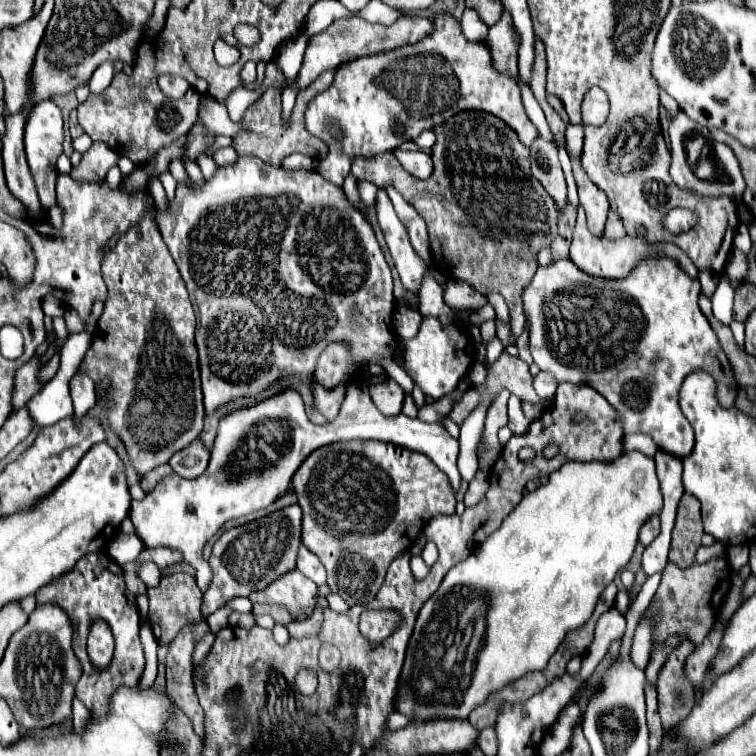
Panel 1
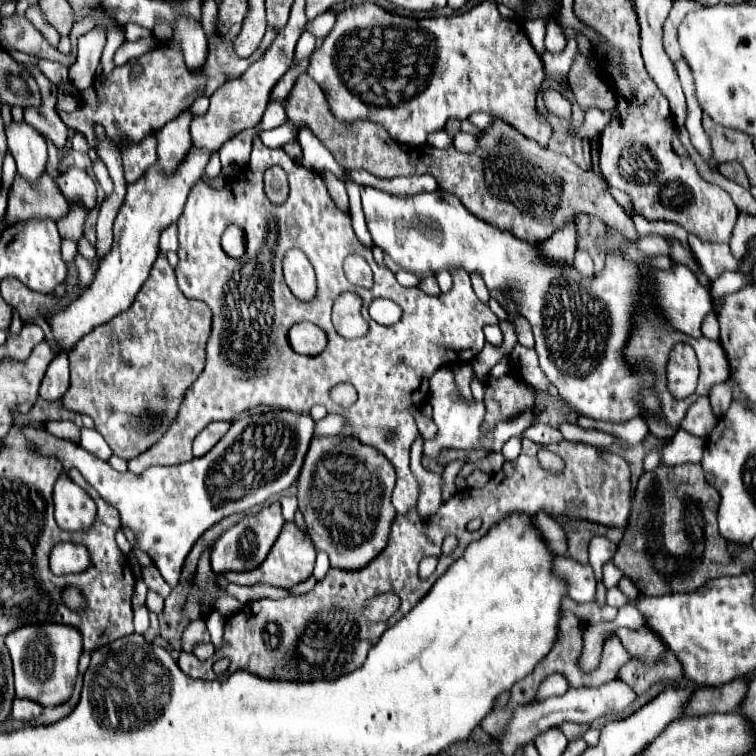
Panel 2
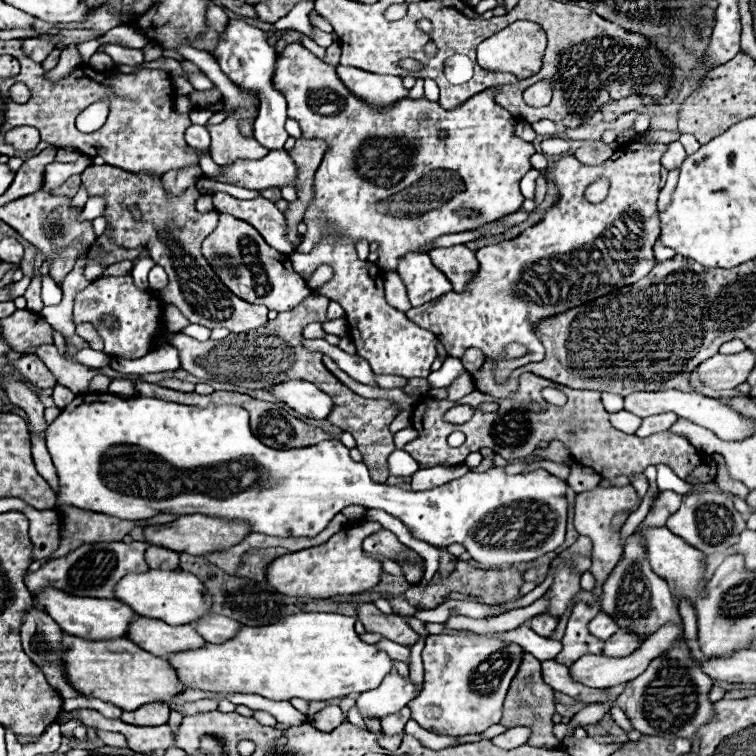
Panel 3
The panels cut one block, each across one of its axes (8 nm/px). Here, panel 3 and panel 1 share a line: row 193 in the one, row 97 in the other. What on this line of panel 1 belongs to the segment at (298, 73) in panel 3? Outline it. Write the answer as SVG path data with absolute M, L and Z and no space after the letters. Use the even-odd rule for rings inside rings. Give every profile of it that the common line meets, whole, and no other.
M438 12L428 38L398 50L380 52L356 58L350 64L342 64L334 82L308 104L306 128L330 146L326 160L318 164L318 172L328 178L328 182L342 186L344 178L350 174L350 162L354 156L370 158L382 152L392 152L402 142L414 140L424 130L440 126L460 110L484 110L488 114L496 114L518 134L524 146L530 146L538 136L534 124L524 112L516 80L500 74L492 66L492 54L488 54L488 46L484 42L466 40L460 22L452 14ZM420 58L422 70L416 84L412 82L412 76L404 76L404 72L394 70L398 64ZM398 86L402 86L408 94L412 92L410 96L414 98L400 98L396 92ZM330 122L340 126L342 138L334 138L330 134Z

